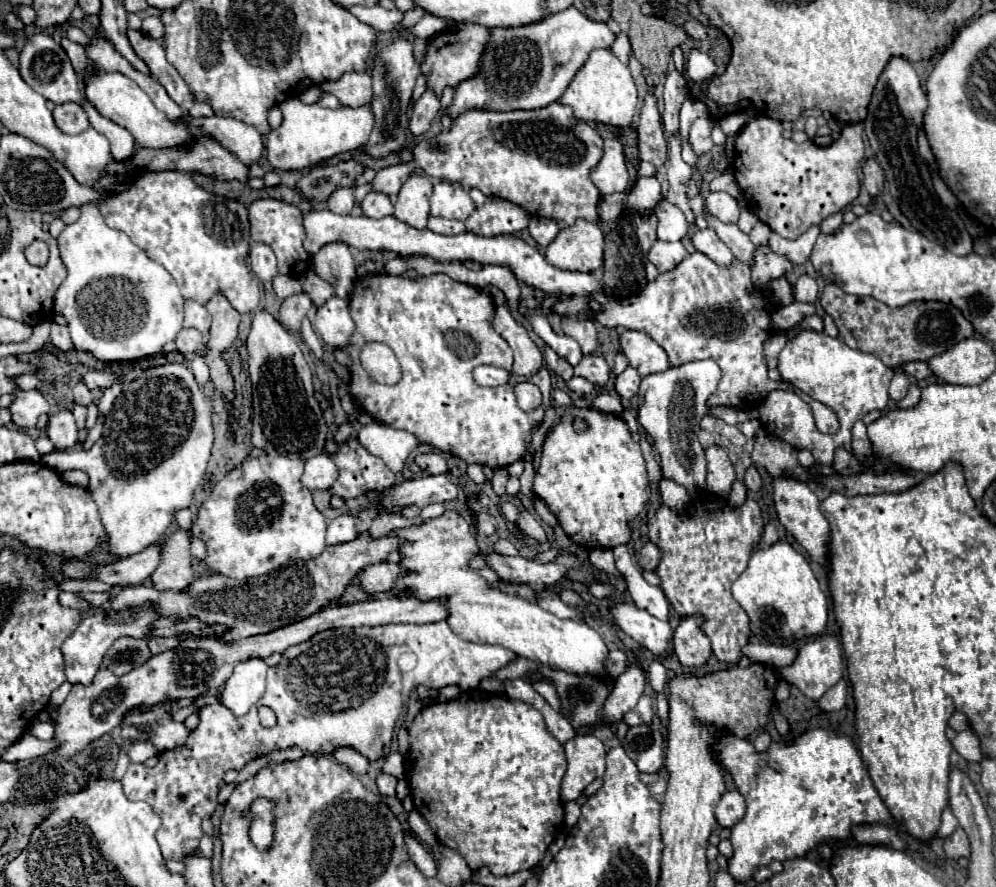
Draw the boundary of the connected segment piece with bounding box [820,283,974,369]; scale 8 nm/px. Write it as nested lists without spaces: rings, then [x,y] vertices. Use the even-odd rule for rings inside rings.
[[[828,283],[822,291],[820,303],[834,319],[840,339],[848,347],[876,355],[890,369],[908,361],[928,361],[930,357],[948,351],[962,339],[974,337],[974,329],[964,315],[956,307],[938,301],[914,301],[892,309],[872,297],[848,295],[836,283]]]

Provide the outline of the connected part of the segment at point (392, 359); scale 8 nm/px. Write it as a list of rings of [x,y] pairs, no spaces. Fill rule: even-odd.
[[[366,343],[360,355],[364,371],[372,375],[378,383],[394,385],[400,381],[400,363],[394,351],[384,343]]]

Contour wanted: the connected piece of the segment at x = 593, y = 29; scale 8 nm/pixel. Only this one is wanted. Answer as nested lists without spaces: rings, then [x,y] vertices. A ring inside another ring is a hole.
[[[568,7],[560,13],[548,15],[546,19],[508,29],[492,29],[492,39],[488,47],[512,47],[520,55],[520,95],[516,99],[504,99],[500,107],[520,107],[520,109],[540,109],[548,103],[556,103],[578,69],[586,63],[594,49],[610,49],[616,35],[608,29],[604,21],[588,19],[576,7]]]

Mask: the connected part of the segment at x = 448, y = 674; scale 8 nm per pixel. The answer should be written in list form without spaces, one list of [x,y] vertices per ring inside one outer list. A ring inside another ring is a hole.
[[[440,621],[440,623],[426,623],[426,625],[382,625],[382,627],[352,627],[352,629],[346,629],[346,627],[340,627],[340,629],[328,629],[328,631],[322,631],[322,633],[316,633],[312,639],[304,641],[304,643],[298,643],[298,645],[292,645],[288,647],[284,653],[282,653],[282,661],[276,665],[276,667],[270,667],[268,669],[268,683],[266,683],[266,693],[264,697],[242,717],[238,715],[232,715],[232,711],[228,711],[228,707],[224,707],[224,703],[214,703],[214,705],[206,705],[200,709],[200,723],[194,731],[190,731],[188,739],[184,745],[176,747],[176,749],[170,749],[170,751],[164,751],[160,753],[158,757],[158,763],[156,767],[148,769],[146,765],[140,765],[140,763],[130,763],[128,765],[128,771],[122,779],[122,787],[124,787],[124,795],[132,801],[146,801],[154,811],[156,815],[160,815],[162,819],[162,825],[160,829],[156,831],[156,843],[160,845],[160,851],[164,855],[164,859],[182,859],[186,853],[194,853],[198,849],[198,843],[200,843],[200,837],[202,837],[202,817],[204,815],[212,815],[218,801],[218,789],[220,789],[220,781],[224,777],[224,773],[228,769],[242,769],[248,761],[254,761],[256,757],[262,757],[262,755],[268,755],[272,751],[280,751],[280,749],[288,749],[288,747],[300,747],[304,753],[332,753],[332,749],[336,747],[354,747],[356,751],[360,751],[362,755],[366,755],[368,759],[380,759],[384,755],[388,755],[390,751],[390,743],[392,743],[392,735],[394,735],[394,727],[396,727],[396,721],[402,713],[402,707],[404,703],[408,701],[410,697],[410,691],[416,687],[416,685],[424,685],[424,687],[430,687],[430,689],[442,689],[442,687],[448,687],[448,685],[460,685],[462,689],[476,689],[480,685],[482,679],[486,677],[492,677],[496,671],[500,671],[502,667],[506,667],[510,661],[516,659],[516,655],[500,645],[488,645],[488,643],[472,643],[472,641],[464,641],[460,639],[446,621]],[[262,705],[268,705],[272,707],[272,711],[276,713],[278,717],[278,723],[276,727],[272,729],[266,729],[266,727],[260,727],[258,723],[258,707]]]

